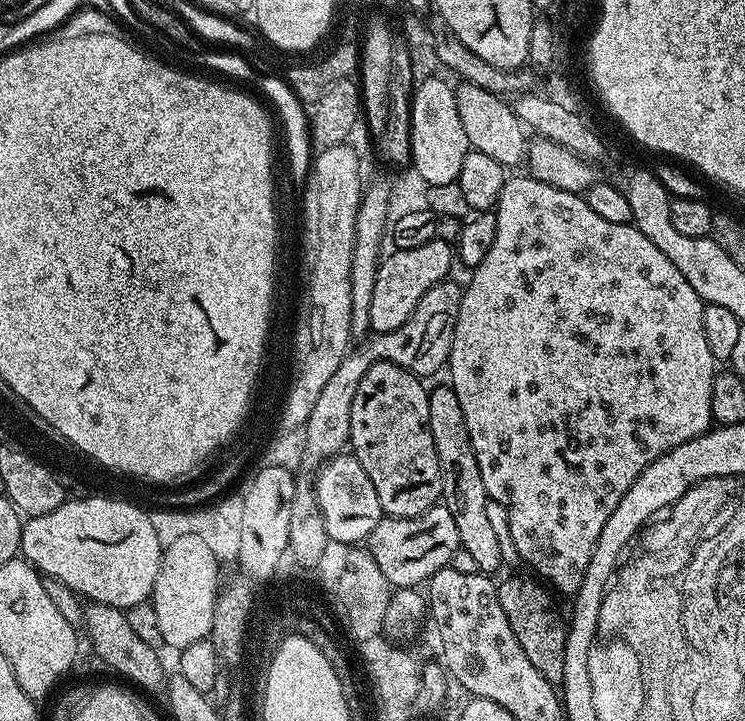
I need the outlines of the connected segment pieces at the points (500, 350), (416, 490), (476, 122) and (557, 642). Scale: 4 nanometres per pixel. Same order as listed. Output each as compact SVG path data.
M531 174L505 179L502 194L496 207L496 233L494 246L486 250L486 258L471 269L468 285L463 285L464 297L458 310L458 322L454 326L454 342L448 355L447 375L452 375L450 386L458 394L462 415L466 418L466 430L470 434L470 446L474 446L474 458L478 458L478 470L482 470L482 483L486 485L488 499L506 510L510 522L510 538L516 547L516 555L525 560L531 571L541 581L547 582L565 598L571 598L582 586L586 566L590 566L590 554L594 554L594 542L606 526L606 518L614 514L614 506L622 502L622 494L634 486L634 478L654 462L654 458L671 454L674 446L703 436L713 427L711 412L711 387L718 373L712 357L712 344L704 329L706 305L700 295L682 278L678 266L646 238L635 224L615 224L598 218L585 202L583 195L567 192L538 182Z
M381 362L366 370L362 382L358 382L358 394L354 394L348 435L350 448L362 470L366 470L384 516L418 516L441 499L438 454L434 450L434 438L430 438L429 389L420 384L423 384L421 377L413 372Z
M461 83L455 89L458 102L458 116L462 118L462 128L466 130L469 149L473 152L487 154L494 158L506 170L516 170L525 163L530 143L529 133L520 119L516 116L511 103L503 95L487 92L480 86Z
M510 576L502 582L499 581L496 592L506 620L510 623L510 630L525 651L526 658L556 688L565 683L567 675L563 669L563 663L568 659L568 649L565 646L567 623L563 614L561 616L557 612L550 596L551 591L535 577L528 576Z

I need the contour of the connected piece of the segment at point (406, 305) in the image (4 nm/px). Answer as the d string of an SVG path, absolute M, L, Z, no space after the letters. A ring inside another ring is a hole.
M439 238L425 242L423 246L414 246L414 250L397 248L389 251L381 259L380 268L374 281L374 294L371 295L370 303L369 326L371 331L377 333L398 330L398 326L402 326L402 322L406 322L410 318L410 314L414 314L414 306L418 306L418 302L422 302L422 294L426 294L426 290L430 290L430 286L434 286L451 273L448 271L452 268L452 260L454 264L453 245L447 244L446 241Z

